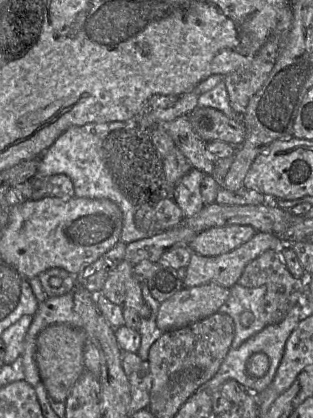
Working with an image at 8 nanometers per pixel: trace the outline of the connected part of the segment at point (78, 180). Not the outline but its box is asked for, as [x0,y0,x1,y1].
[35,121,157,244]

